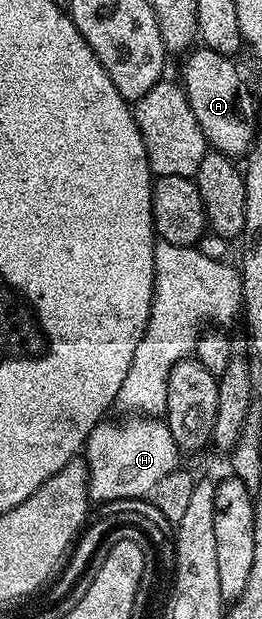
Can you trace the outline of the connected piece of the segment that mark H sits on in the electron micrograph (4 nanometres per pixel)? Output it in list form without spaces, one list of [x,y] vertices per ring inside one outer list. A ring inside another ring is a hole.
[[[138,415],[133,419],[122,419],[126,421],[110,420],[102,420],[90,432],[84,446],[84,464],[86,472],[90,474],[90,500],[97,503],[97,501],[122,501],[125,497],[145,498],[152,491],[152,487],[156,487],[156,482],[176,467],[176,461],[174,461],[176,446],[170,426],[165,420],[145,415]]]

